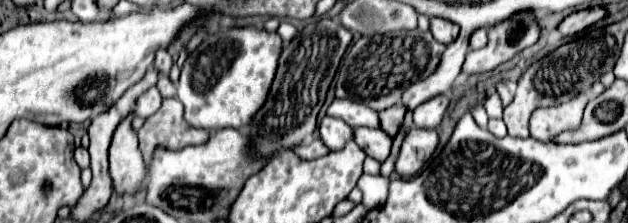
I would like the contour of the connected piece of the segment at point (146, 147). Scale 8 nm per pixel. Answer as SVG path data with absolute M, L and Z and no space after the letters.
M164 98L160 110L138 130L142 158L150 158L158 146L166 150L182 150L186 146L202 144L206 138L210 138L210 130L194 128L184 122L178 98Z

